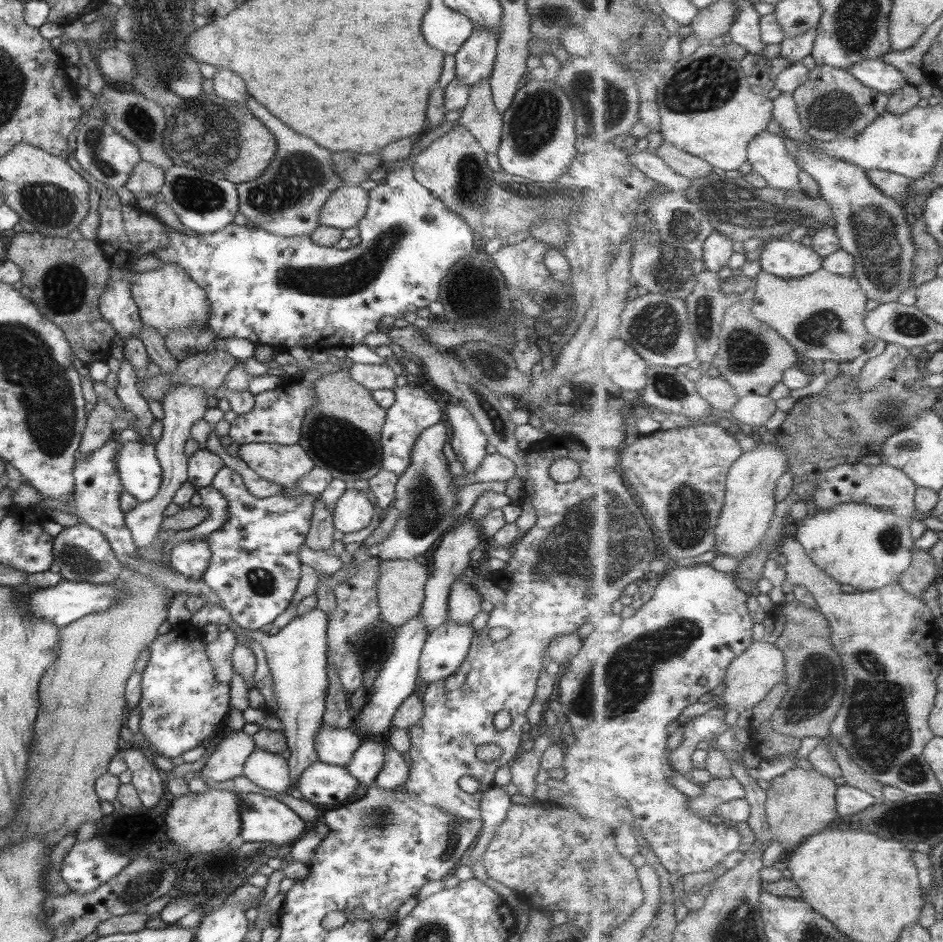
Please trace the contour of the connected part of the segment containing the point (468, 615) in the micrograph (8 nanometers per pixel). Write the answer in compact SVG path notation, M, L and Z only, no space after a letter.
M460 580L450 586L447 598L447 618L457 625L469 625L473 618L481 611L482 596L471 585Z

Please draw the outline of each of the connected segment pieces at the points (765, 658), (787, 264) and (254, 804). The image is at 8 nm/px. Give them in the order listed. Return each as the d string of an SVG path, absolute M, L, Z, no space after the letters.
M753 642L752 646L741 654L736 661L729 666L726 688L721 692L721 704L726 706L726 710L731 712L745 712L752 710L759 704L774 686L784 683L787 678L787 662L783 651L774 643Z
M776 238L769 241L760 254L762 271L776 274L781 278L798 279L824 269L824 258L821 257L810 245L809 241L790 241L788 238Z
M239 793L237 814L241 821L240 833L244 842L268 842L273 847L281 846L284 842L291 842L300 837L305 830L303 820L293 813L284 803L274 797L263 796L260 793Z

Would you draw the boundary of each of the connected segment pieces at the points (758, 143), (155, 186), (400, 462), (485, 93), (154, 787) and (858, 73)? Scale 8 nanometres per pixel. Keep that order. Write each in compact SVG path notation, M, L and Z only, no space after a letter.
M767 130L757 135L748 149L752 169L767 180L768 187L791 191L800 187L800 172L796 158L789 156L785 140Z
M139 160L124 187L131 192L135 200L157 196L163 186L163 174L164 171L160 168Z
M405 384L400 387L395 386L392 391L395 400L385 413L380 432L381 469L392 472L395 476L399 477L409 466L411 460L410 452L419 433L428 426L434 425L439 421L441 416L437 402L432 400L429 395L419 387Z
M488 78L469 88L465 106L456 123L471 133L486 154L497 152L502 121L492 101Z
M137 747L117 752L120 752L125 768L131 772L130 783L137 791L140 804L144 807L155 806L163 794L163 782L151 756Z
M879 58L858 62L852 66L851 71L865 86L888 95L909 83L896 66Z

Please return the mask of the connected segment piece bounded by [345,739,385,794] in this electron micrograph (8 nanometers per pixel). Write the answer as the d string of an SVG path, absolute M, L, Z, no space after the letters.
M362 739L359 748L351 755L345 767L357 781L357 794L363 794L377 776L382 767L382 752L385 752L382 740Z

